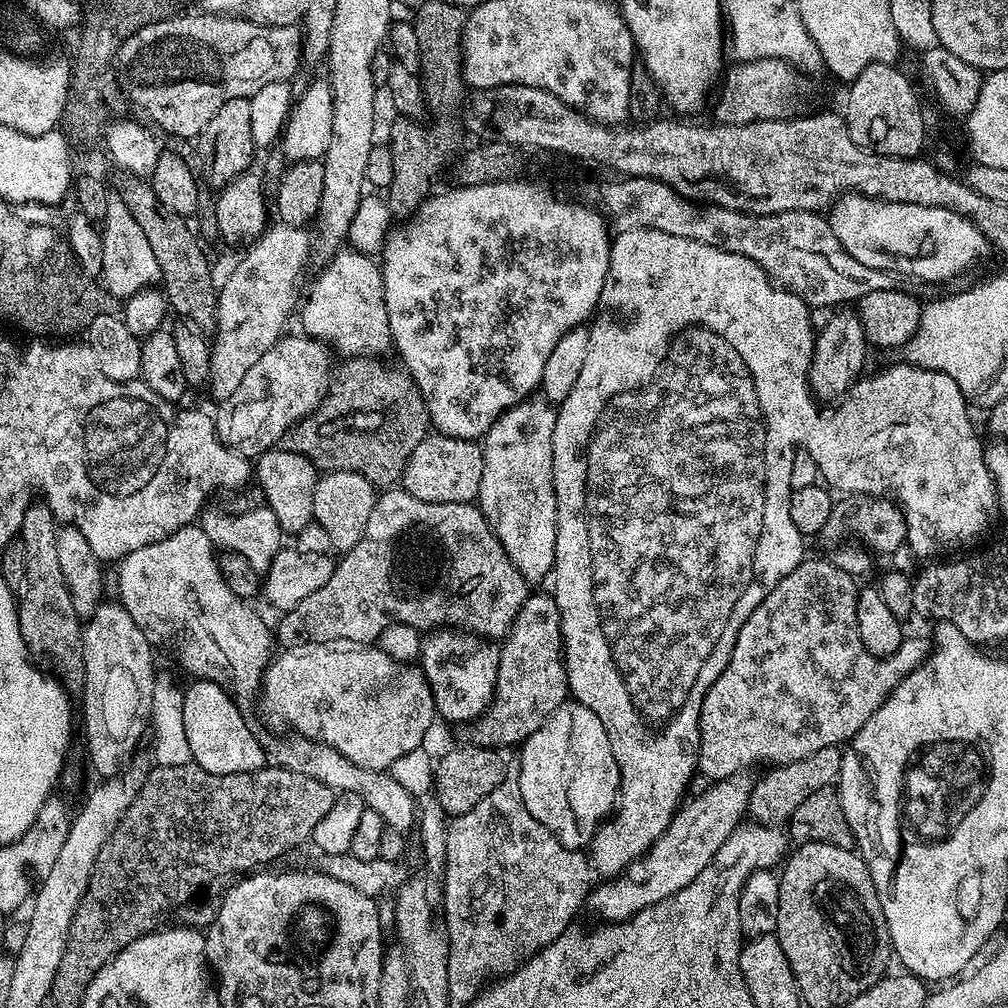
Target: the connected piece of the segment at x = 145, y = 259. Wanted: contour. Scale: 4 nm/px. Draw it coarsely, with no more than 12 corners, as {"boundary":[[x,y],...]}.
{"boundary":[[120,198],[102,221],[104,288],[113,298],[161,279]]}

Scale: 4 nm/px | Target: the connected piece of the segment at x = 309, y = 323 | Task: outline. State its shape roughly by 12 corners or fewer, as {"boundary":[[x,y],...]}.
{"boundary":[[351,246],[298,312],[342,357],[393,347],[375,259]]}

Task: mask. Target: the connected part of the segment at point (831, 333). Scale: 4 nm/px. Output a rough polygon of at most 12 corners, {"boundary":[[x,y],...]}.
{"boundary":[[836,310],[816,332],[812,395],[839,401],[870,351],[859,311]]}

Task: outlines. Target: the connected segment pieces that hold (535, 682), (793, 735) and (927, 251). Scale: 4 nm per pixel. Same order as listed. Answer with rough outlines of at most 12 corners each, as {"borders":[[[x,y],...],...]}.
{"borders":[[[533,591],[499,645],[472,746],[523,745],[569,699],[555,595]],[[801,560],[702,702],[699,775],[847,745],[927,658]],[[844,198],[834,234],[858,262],[916,256],[952,280],[986,247],[948,208]]]}

